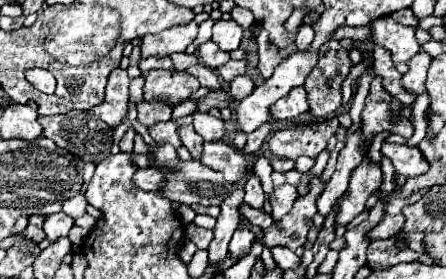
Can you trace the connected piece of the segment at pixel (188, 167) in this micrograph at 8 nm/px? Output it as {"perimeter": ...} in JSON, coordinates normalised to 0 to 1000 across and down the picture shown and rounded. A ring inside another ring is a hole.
{"perimeter":[[[354,520],[354,541],[336,541],[350,563],[345,591],[359,599],[381,599],[395,613],[395,627],[381,627],[372,670],[363,670],[363,699],[377,706],[381,720],[404,720],[417,735],[430,728],[448,728],[457,742],[466,735],[484,735],[493,742],[498,713],[507,713],[507,699],[516,699],[516,685],[525,685],[525,656],[507,656],[507,642],[498,642],[498,627],[489,627],[489,613],[471,613],[471,599],[448,599],[444,577],[404,577],[395,556],[395,534],[381,520]]]}

